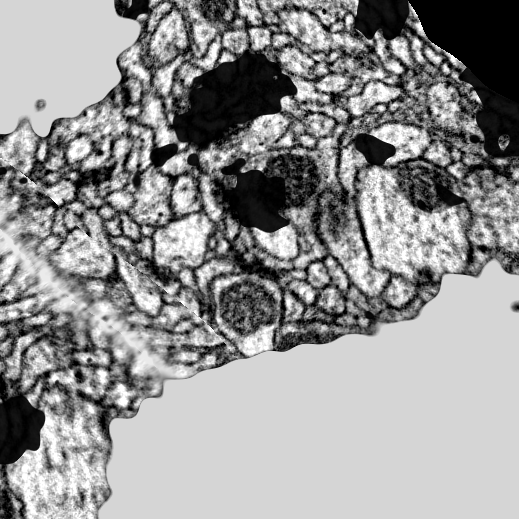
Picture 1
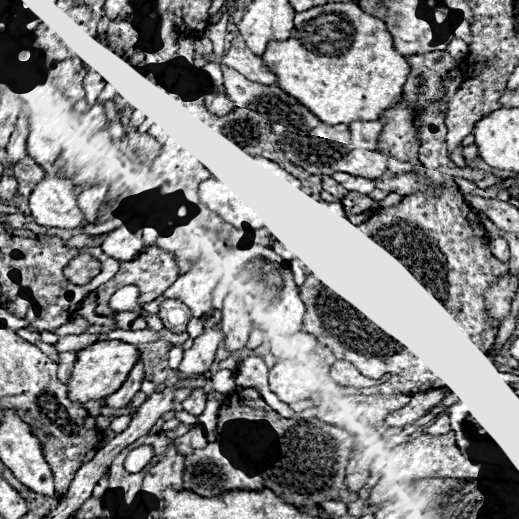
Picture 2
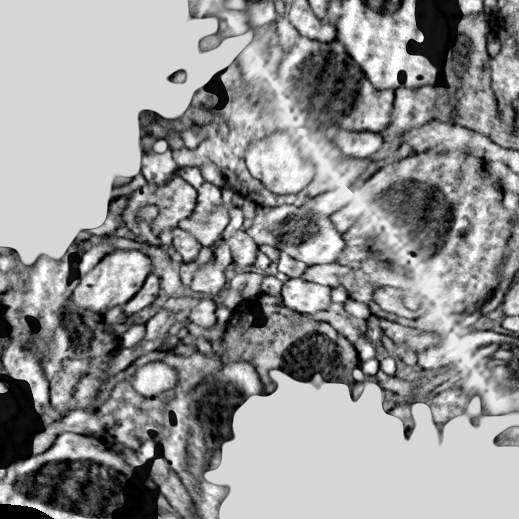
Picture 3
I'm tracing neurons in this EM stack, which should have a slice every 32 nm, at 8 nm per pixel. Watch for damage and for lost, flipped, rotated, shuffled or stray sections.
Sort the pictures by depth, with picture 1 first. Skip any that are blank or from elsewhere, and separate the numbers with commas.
1, 2, 3

